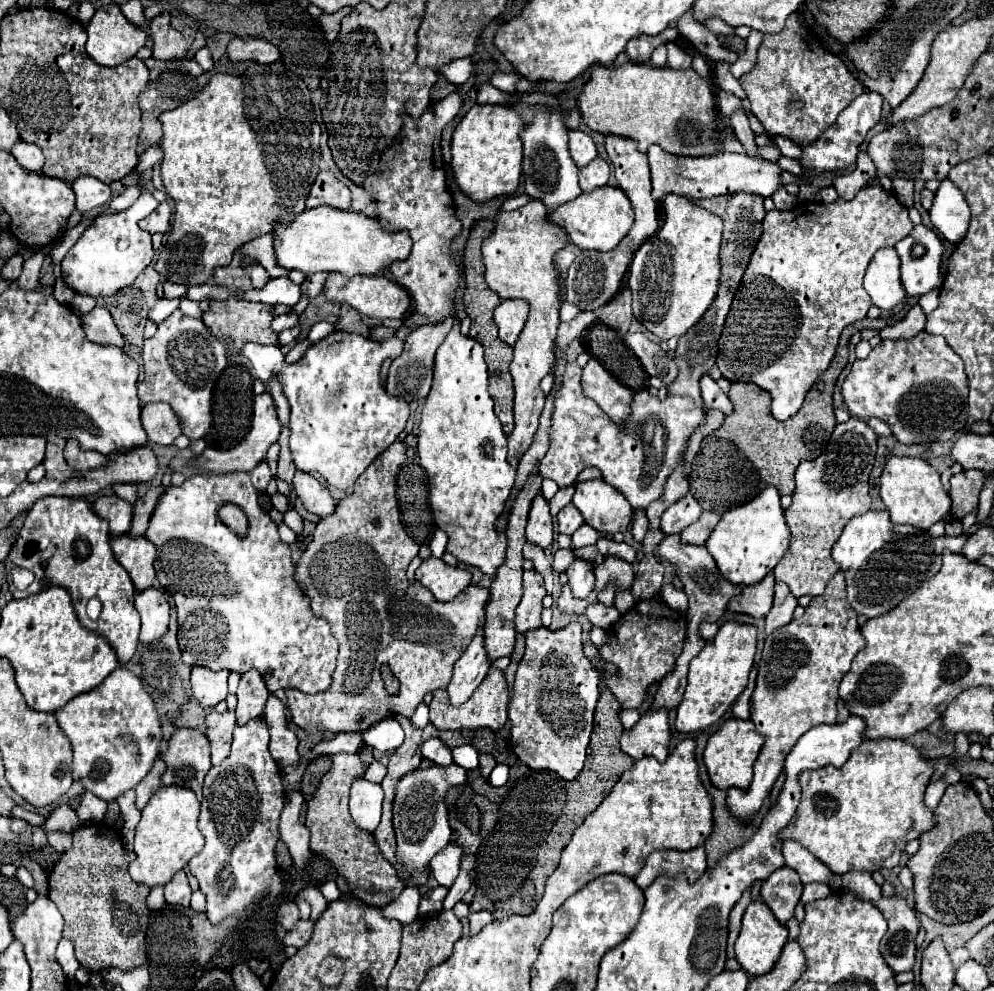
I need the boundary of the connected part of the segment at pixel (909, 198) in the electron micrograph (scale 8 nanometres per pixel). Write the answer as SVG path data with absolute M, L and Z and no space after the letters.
M892 180L892 182L894 182L896 198L906 208L912 208L914 206L914 182L910 182L910 180Z

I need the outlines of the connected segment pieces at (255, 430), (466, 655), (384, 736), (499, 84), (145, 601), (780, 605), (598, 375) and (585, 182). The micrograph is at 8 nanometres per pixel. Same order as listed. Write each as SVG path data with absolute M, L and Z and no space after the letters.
M262 392L256 396L254 400L254 420L252 420L252 428L250 432L246 434L246 438L230 448L230 450L214 450L214 448L204 448L204 452L200 456L196 456L194 460L190 460L188 468L194 468L194 470L200 470L200 472L236 472L236 470L242 470L242 472L250 472L260 460L266 458L266 452L268 448L278 440L280 436L280 422L278 422L278 416L276 416L276 406L274 406L274 400L270 396L270 392Z
M480 626L472 642L468 644L468 648L462 652L462 656L454 664L454 674L446 688L450 702L454 706L464 704L472 696L474 688L478 688L478 684L490 670L490 664L492 662L486 656L486 644L484 644L484 626Z
M395 718L382 720L366 732L362 732L364 742L381 752L394 751L404 741L403 729Z
M496 72L490 80L492 86L496 86L502 92L516 92L516 84L522 80L524 76L520 76L518 72Z
M156 588L138 592L134 604L142 618L140 642L148 644L148 642L160 640L166 634L166 628L170 624L170 604L168 604L164 592L160 592Z
M776 582L774 592L776 592L776 594L774 594L772 610L770 610L768 616L766 616L766 636L770 636L774 630L786 626L786 624L792 620L792 612L794 612L794 608L798 606L796 596L788 590L786 584Z
M590 358L582 370L582 392L594 400L614 424L622 424L630 414L632 390L616 382L596 358Z
M596 158L588 166L580 168L580 188L582 188L582 192L592 192L596 188L606 186L608 178L610 178L610 166L602 158Z

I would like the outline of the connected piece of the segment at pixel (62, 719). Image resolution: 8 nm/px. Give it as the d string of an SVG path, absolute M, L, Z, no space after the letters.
M122 666L94 690L72 698L56 712L56 718L74 750L72 778L80 780L86 790L104 802L112 802L132 790L148 774L158 756L162 732L154 702L140 678Z

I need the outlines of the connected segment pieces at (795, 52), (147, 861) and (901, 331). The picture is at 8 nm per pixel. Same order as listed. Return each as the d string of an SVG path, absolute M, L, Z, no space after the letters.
M796 14L790 16L790 20L786 20L786 26L782 32L764 34L764 40L758 48L756 66L750 72L746 72L738 82L742 84L746 96L752 104L752 112L762 122L764 130L770 136L786 136L786 138L794 140L798 146L806 146L806 144L814 142L818 138L818 134L824 128L828 128L830 124L834 124L838 114L844 108L848 108L848 104L856 96L860 96L864 92L862 84L850 74L848 66L842 62L842 59L823 49L814 36L814 32L808 26L800 24Z
M162 786L150 798L136 826L136 838L134 838L136 860L130 862L130 878L136 884L148 888L164 886L172 880L176 872L180 872L188 864L188 860L194 854L202 852L204 836L196 826L198 812L200 812L200 802L196 800L196 794L182 786Z
M916 304L908 310L908 314L896 322L894 326L886 326L880 330L880 338L890 338L890 340L908 340L924 330L926 324L926 314L922 308Z

